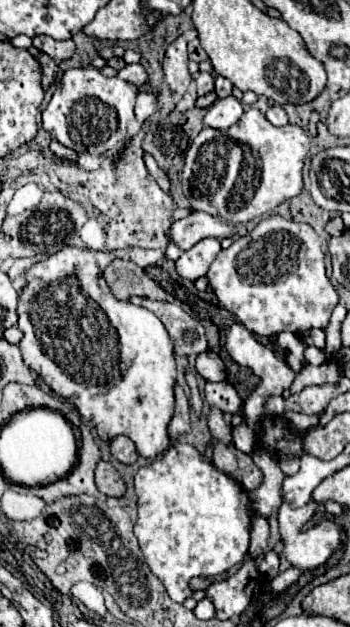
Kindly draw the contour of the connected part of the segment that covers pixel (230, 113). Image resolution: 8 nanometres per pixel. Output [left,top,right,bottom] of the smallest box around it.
[204,96,244,130]

